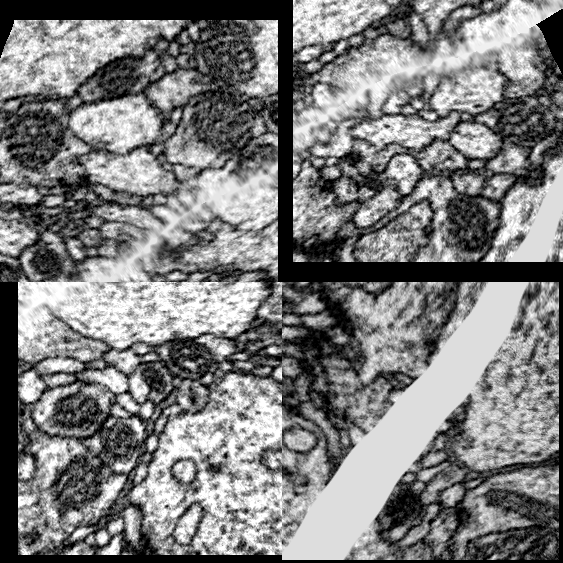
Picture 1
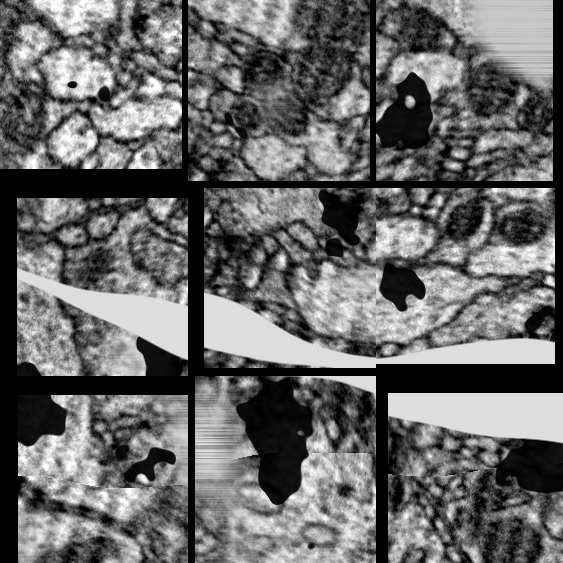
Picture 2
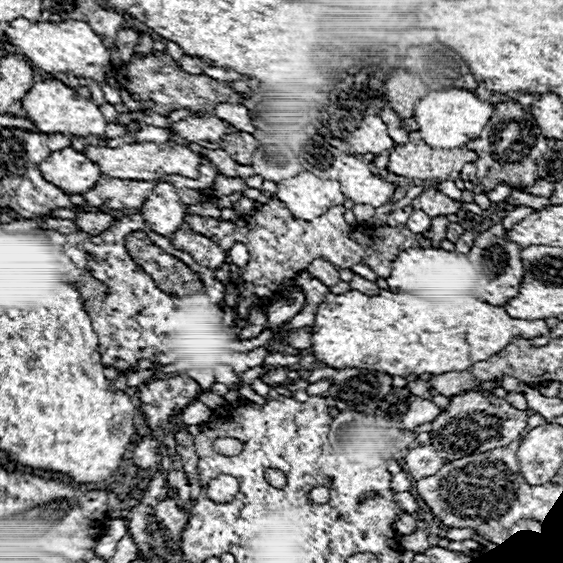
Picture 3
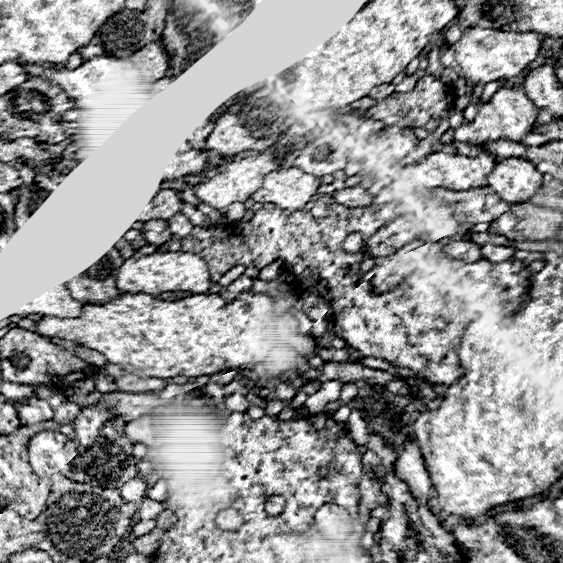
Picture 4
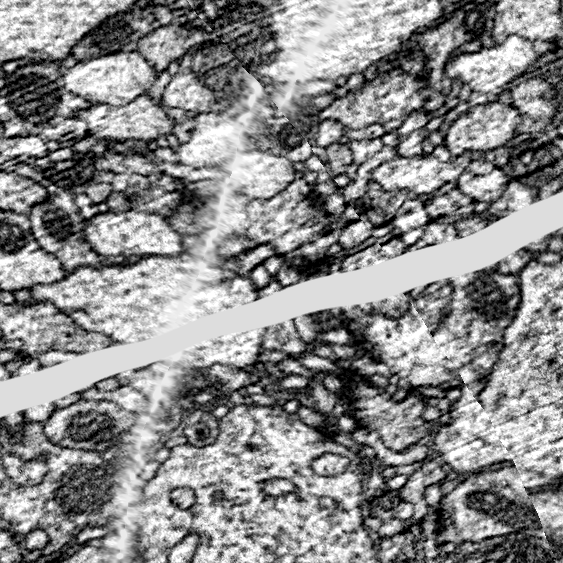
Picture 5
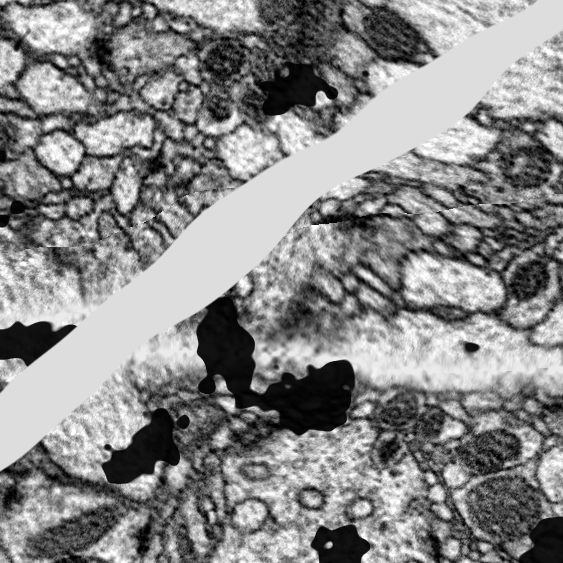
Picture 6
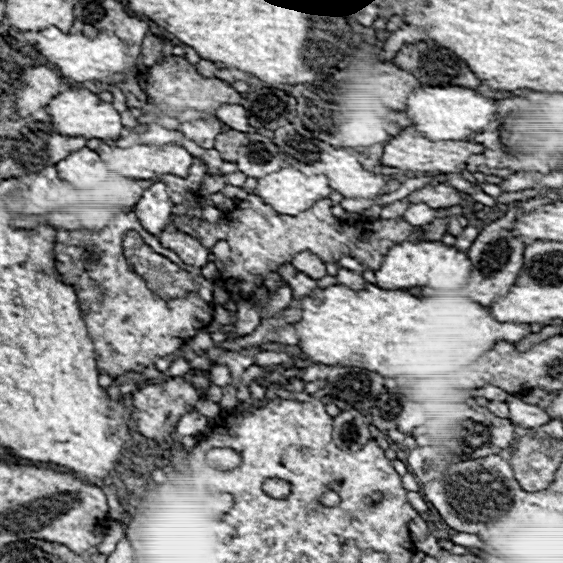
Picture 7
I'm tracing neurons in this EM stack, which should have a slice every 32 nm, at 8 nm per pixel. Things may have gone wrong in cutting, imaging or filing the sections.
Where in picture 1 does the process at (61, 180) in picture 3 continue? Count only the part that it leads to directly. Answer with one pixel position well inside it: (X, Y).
(475, 141)

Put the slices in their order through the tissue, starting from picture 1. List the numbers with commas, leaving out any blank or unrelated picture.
1, 5, 2, 7, 3, 6, 4

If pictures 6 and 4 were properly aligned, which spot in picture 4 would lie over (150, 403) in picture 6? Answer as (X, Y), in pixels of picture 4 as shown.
(437, 399)

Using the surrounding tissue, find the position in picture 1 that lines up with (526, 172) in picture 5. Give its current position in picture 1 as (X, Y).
(518, 132)

